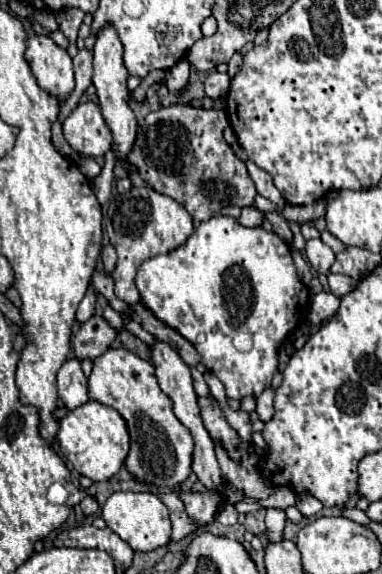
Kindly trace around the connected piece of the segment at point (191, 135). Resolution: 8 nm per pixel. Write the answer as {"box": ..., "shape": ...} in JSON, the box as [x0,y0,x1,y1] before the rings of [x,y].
{"box":[128,104,256,222],"shape":[[[186,104],[160,108],[146,116],[128,162],[138,170],[148,186],[180,202],[194,222],[208,220],[230,204],[240,208],[252,206],[256,186],[246,166],[224,142],[222,130],[226,126],[228,116],[224,110],[204,110]]]}

